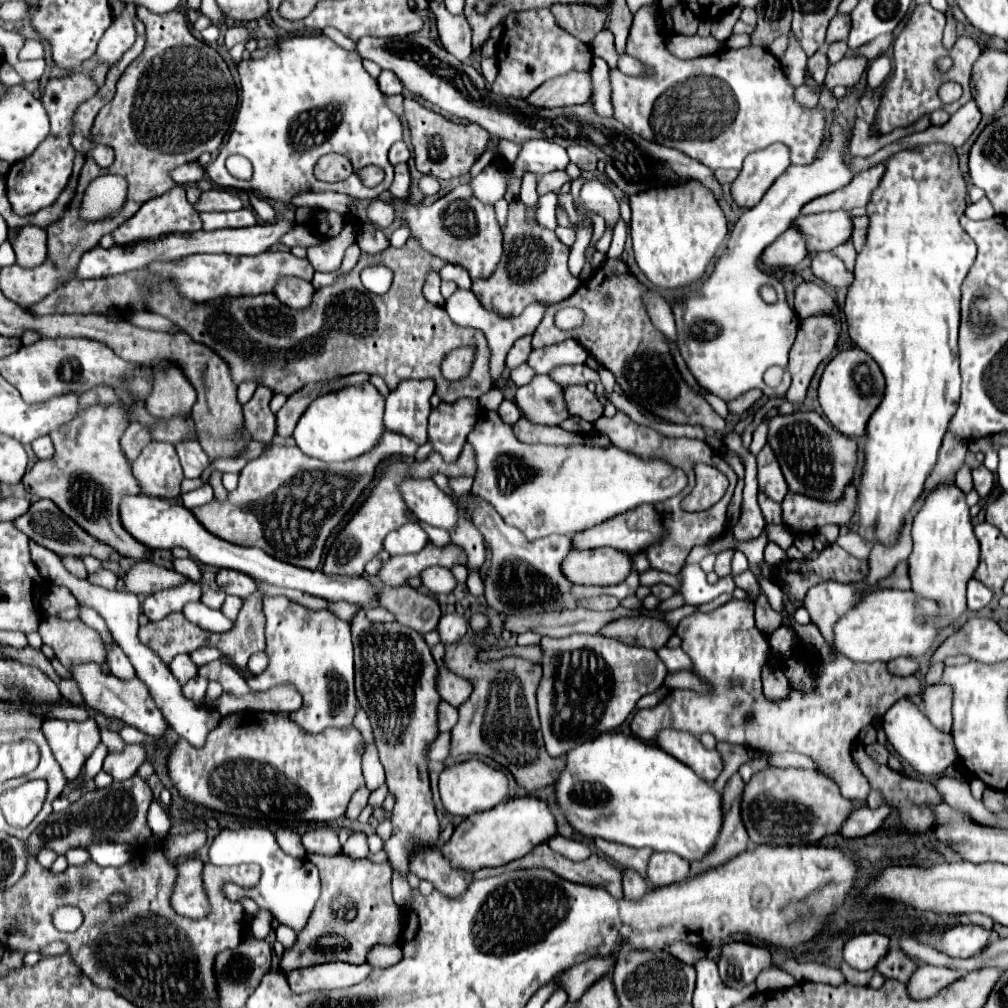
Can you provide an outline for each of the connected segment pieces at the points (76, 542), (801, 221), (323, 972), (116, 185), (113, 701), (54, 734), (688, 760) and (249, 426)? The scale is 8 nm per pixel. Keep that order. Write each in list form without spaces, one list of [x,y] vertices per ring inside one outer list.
[[[36,500],[32,502],[30,510],[16,518],[14,524],[30,538],[34,540],[36,544],[44,546],[44,548],[50,548],[52,552],[56,552],[58,556],[82,556],[82,554],[90,554],[98,560],[118,560],[120,556],[106,544],[100,544],[98,540],[94,540],[92,536],[88,536],[72,518],[68,518],[64,512],[60,512],[60,508],[50,502],[50,500]]]
[[[844,210],[798,216],[794,224],[806,236],[808,252],[812,254],[820,250],[834,250],[836,246],[852,240],[852,216]]]
[[[330,962],[318,964],[312,968],[292,970],[288,974],[288,984],[292,992],[302,994],[306,990],[334,990],[334,988],[348,988],[360,984],[372,972],[370,964],[346,964],[346,962]]]
[[[100,176],[96,178],[86,194],[84,194],[84,208],[80,210],[80,216],[84,220],[100,220],[102,216],[108,216],[116,212],[126,198],[126,180],[122,176]]]
[[[96,662],[74,664],[70,668],[70,676],[78,684],[88,708],[100,712],[102,716],[118,718],[124,724],[130,724],[130,726],[134,726],[134,728],[138,728],[138,730],[142,730],[142,732],[146,732],[146,734],[150,734],[154,738],[164,738],[168,734],[170,724],[164,718],[164,714],[160,712],[160,708],[156,708],[156,702],[152,700],[146,684],[142,680],[138,680],[138,678],[120,680],[120,678],[104,672],[102,666],[96,664]]]
[[[44,720],[42,730],[66,780],[76,780],[84,762],[100,744],[100,730],[96,720]]]
[[[662,730],[658,736],[658,744],[662,750],[690,766],[700,778],[714,782],[722,768],[724,760],[718,750],[708,750],[698,738],[694,738],[690,732],[680,730]]]
[[[258,386],[252,400],[248,400],[244,408],[244,424],[250,436],[258,442],[264,442],[266,446],[272,444],[272,438],[276,434],[276,416],[270,410],[270,400],[274,392],[266,386]]]

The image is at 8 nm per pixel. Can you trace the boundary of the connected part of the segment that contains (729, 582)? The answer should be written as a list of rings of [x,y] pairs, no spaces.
[[[686,564],[680,572],[680,588],[676,592],[684,598],[684,604],[700,606],[720,594],[732,594],[734,588],[736,586],[732,576],[720,578],[715,584],[708,584],[700,564]]]

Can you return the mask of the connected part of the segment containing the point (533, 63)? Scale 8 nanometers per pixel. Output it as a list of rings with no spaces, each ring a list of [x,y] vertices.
[[[550,8],[512,12],[504,20],[504,36],[496,44],[498,76],[496,76],[496,84],[492,86],[492,92],[500,96],[526,98],[546,80],[564,76],[572,70],[590,72],[592,58],[594,56],[584,42],[576,40],[570,32],[564,32],[564,28],[556,24]]]

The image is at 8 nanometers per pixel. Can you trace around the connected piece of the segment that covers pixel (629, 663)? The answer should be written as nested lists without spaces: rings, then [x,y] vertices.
[[[572,634],[558,640],[544,636],[540,644],[544,648],[544,676],[538,688],[538,712],[548,754],[554,758],[566,756],[578,744],[584,744],[604,732],[612,732],[614,728],[618,728],[636,708],[636,702],[644,694],[656,692],[668,674],[664,662],[656,656],[654,650],[628,646],[618,642],[616,638],[608,638],[602,634]]]

